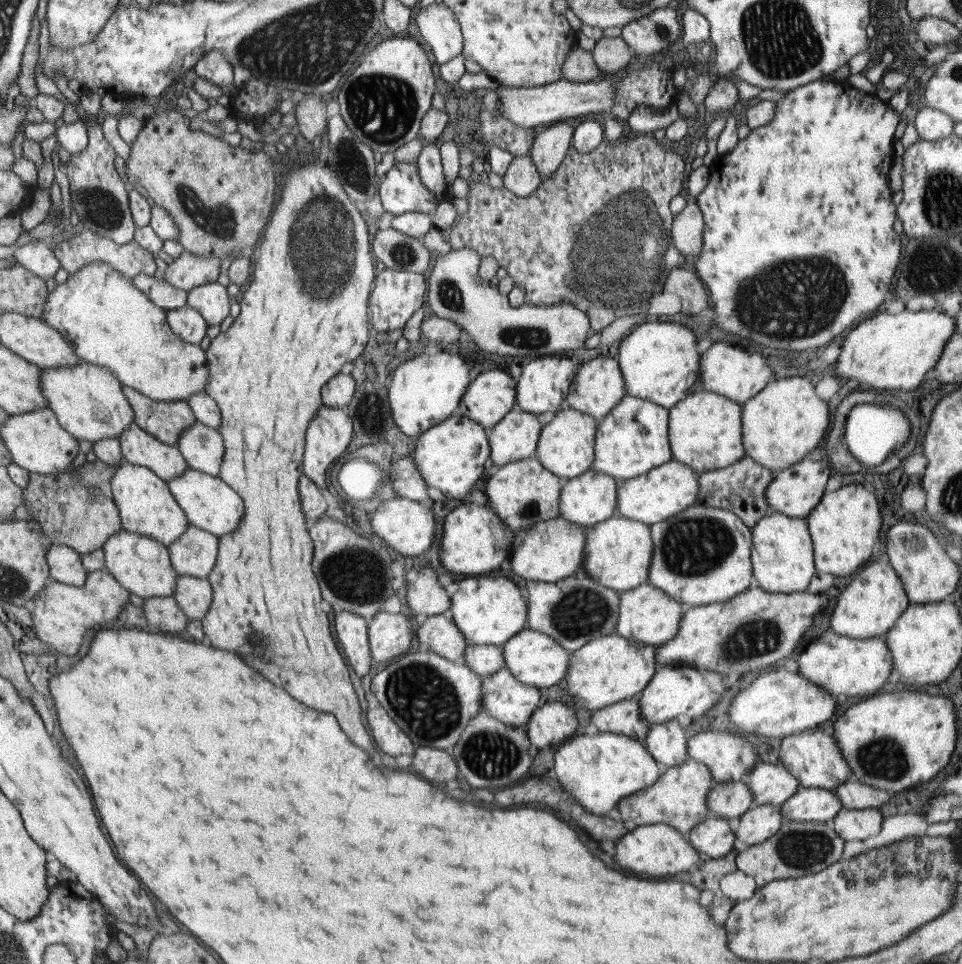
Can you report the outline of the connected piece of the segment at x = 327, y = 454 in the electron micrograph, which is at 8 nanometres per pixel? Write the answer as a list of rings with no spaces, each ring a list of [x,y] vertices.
[[[322,406],[306,431],[306,476],[326,488],[326,470],[348,448],[352,434],[352,420],[342,410]]]

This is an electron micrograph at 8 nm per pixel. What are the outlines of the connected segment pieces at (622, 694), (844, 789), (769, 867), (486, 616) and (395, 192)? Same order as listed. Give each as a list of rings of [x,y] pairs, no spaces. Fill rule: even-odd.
[[[616,632],[594,639],[574,651],[573,659],[570,660],[569,674],[564,681],[568,694],[574,694],[576,696],[574,700],[588,710],[609,707],[639,696],[652,682],[657,672],[656,650],[656,645],[644,644],[620,636]]]
[[[855,779],[839,784],[834,789],[835,795],[840,799],[843,810],[863,810],[880,808],[890,800],[892,794],[881,788],[874,788],[862,784]]]
[[[784,819],[781,830],[764,843],[752,845],[748,850],[739,852],[736,857],[737,870],[753,876],[758,887],[774,880],[810,876],[828,868],[841,860],[845,840],[836,834],[834,822],[816,823],[814,821],[790,821]]]
[[[466,578],[452,596],[450,615],[468,643],[503,645],[526,629],[529,620],[529,605],[522,590],[506,578]]]
[[[396,162],[382,178],[379,195],[385,210],[394,215],[406,213],[431,214],[440,199],[426,188],[417,163]]]

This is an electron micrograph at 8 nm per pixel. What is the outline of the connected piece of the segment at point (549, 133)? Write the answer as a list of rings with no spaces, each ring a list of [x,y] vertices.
[[[558,122],[535,136],[530,156],[538,167],[541,182],[558,170],[565,154],[573,144],[575,128]]]

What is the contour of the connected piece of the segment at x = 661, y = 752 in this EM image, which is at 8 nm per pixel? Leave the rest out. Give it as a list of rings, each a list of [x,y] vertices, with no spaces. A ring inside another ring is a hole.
[[[676,720],[651,725],[644,745],[657,762],[673,767],[686,758],[686,738]]]

